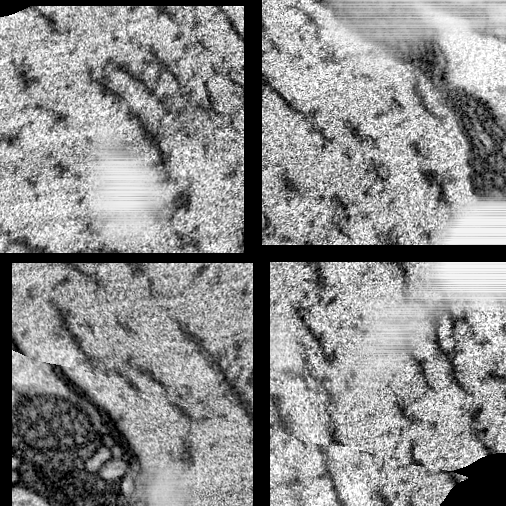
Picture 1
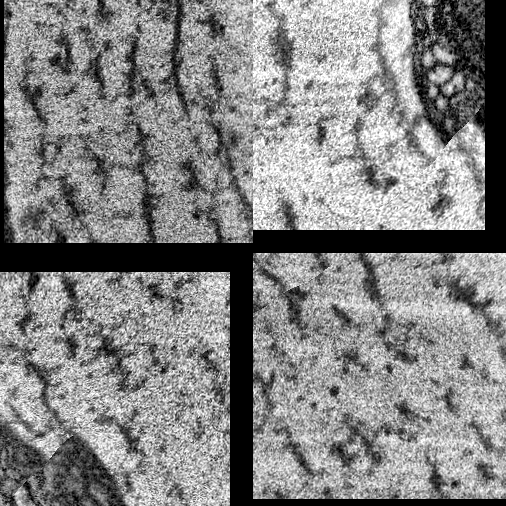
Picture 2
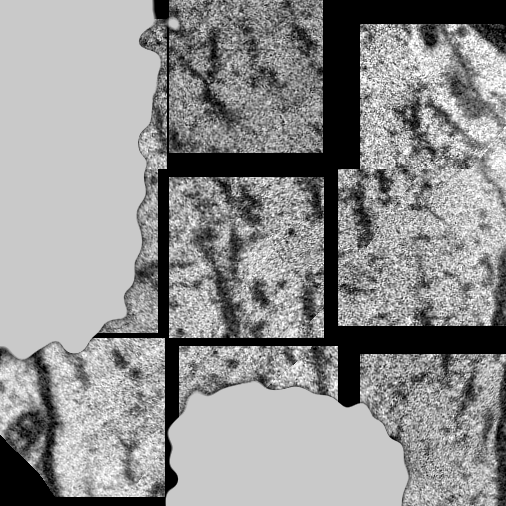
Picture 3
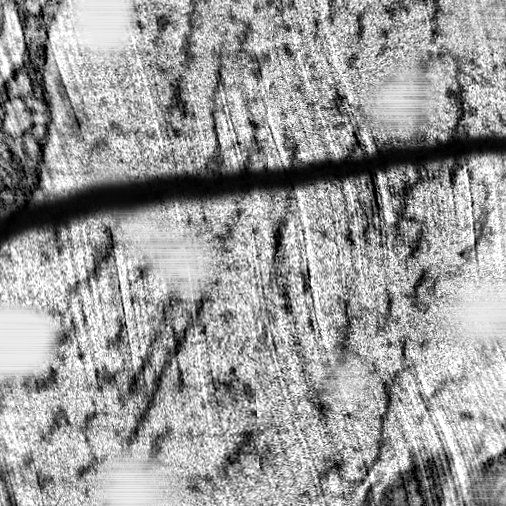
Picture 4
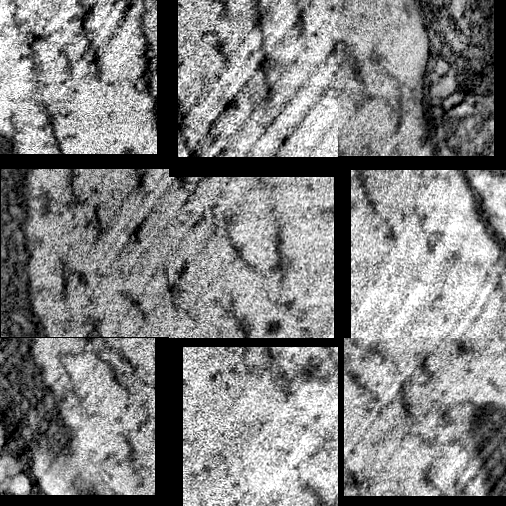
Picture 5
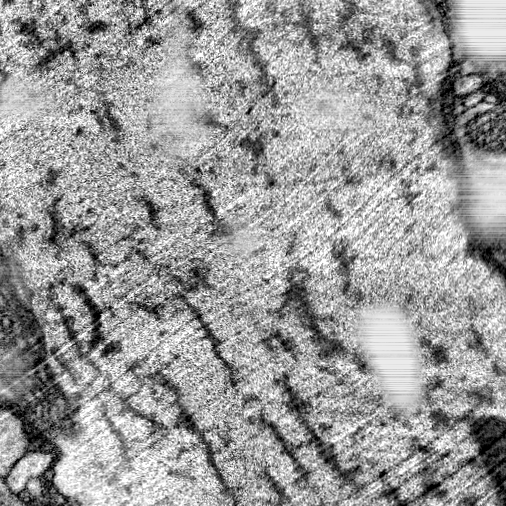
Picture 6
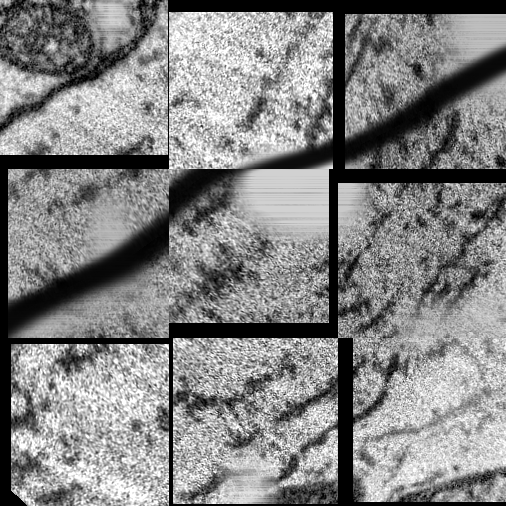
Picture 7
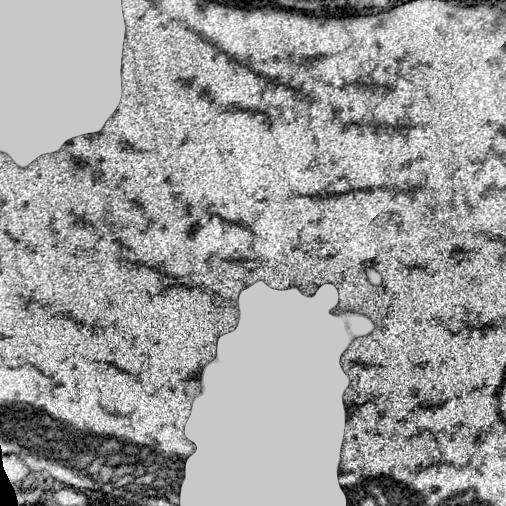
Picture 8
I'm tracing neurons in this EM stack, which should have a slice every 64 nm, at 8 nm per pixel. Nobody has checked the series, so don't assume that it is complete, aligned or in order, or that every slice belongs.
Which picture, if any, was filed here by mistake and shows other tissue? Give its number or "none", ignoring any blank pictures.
none

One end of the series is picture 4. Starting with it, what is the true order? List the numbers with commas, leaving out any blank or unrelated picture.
4, 7, 3, 2, 1, 8, 5, 6

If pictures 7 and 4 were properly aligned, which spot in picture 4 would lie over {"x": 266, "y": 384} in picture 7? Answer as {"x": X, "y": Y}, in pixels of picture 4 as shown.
{"x": 329, "y": 389}

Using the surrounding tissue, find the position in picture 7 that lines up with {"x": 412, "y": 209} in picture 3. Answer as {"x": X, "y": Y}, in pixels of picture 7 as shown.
{"x": 376, "y": 368}

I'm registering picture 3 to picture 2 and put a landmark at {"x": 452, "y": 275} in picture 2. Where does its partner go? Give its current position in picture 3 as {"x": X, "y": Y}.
{"x": 138, "y": 389}

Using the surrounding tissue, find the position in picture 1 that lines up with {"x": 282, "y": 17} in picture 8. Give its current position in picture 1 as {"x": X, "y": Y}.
{"x": 88, "y": 383}

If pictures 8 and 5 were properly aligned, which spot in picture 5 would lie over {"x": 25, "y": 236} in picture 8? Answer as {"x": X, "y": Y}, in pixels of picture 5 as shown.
{"x": 327, "y": 493}

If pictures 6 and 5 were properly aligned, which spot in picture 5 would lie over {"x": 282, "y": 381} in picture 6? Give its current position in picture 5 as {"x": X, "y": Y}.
{"x": 289, "y": 400}

